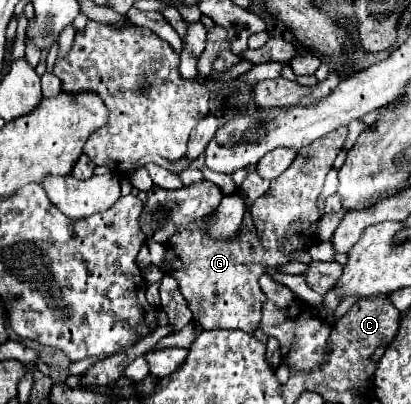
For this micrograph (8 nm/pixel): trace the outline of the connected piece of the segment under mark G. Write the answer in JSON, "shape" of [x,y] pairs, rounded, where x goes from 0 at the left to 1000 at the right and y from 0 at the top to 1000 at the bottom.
{"shape":[[[827,314],[827,319],[779,339],[759,359],[730,369],[715,403],[676,443],[662,448],[657,473],[647,483],[637,483],[633,493],[623,493],[623,502],[599,517],[599,542],[589,547],[589,567],[574,592],[564,592],[564,597],[506,592],[491,572],[501,542],[491,542],[491,547],[462,552],[453,562],[438,562],[414,587],[414,597],[399,601],[399,611],[404,611],[399,671],[409,681],[418,681],[423,691],[433,691],[438,720],[453,735],[457,760],[472,775],[472,795],[482,795],[496,814],[589,814],[599,824],[618,824],[628,814],[633,790],[637,790],[637,750],[647,750],[647,725],[633,715],[628,691],[642,676],[642,661],[672,661],[672,656],[701,651],[706,621],[749,616],[769,597],[764,572],[769,572],[769,552],[779,542],[769,498],[783,473],[793,428],[808,418],[818,384],[832,374],[842,329],[847,329],[847,314]]]}

